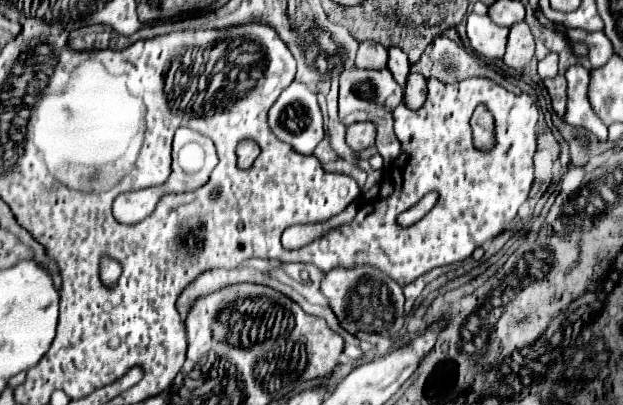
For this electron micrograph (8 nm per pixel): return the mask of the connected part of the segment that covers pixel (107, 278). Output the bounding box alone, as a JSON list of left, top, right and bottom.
[102,258,120,286]

